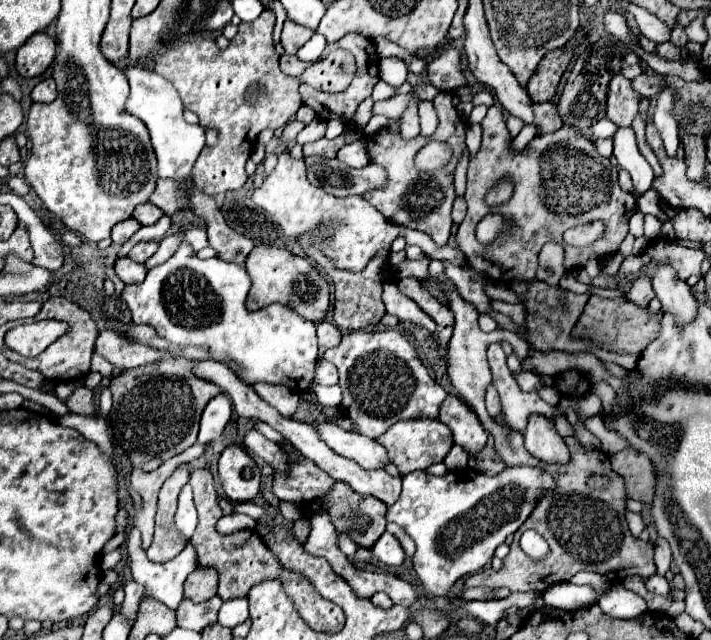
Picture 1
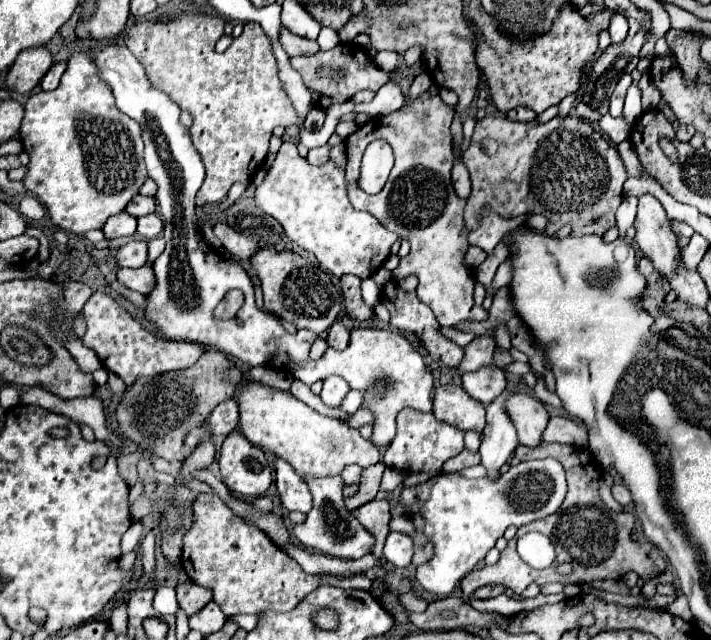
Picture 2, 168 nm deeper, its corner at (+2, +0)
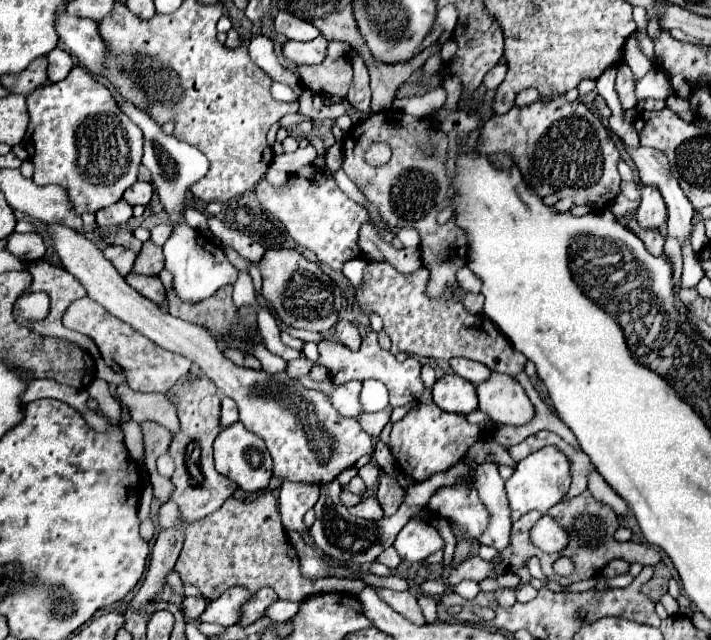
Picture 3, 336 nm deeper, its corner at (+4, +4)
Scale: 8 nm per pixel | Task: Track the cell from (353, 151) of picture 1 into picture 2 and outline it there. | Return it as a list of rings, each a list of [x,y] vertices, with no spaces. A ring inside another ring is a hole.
[[[284,142],[280,146],[276,160],[268,168],[264,182],[256,188],[254,200],[256,200],[258,208],[262,208],[268,216],[276,218],[282,224],[286,236],[292,242],[296,242],[300,248],[312,252],[318,258],[320,266],[324,270],[328,270],[330,274],[334,274],[336,278],[340,278],[344,274],[354,274],[358,278],[370,278],[388,258],[390,246],[396,240],[400,240],[400,236],[396,236],[394,232],[384,228],[372,214],[354,210],[354,206],[348,200],[348,182],[346,182],[346,172],[342,166],[338,166],[332,160],[328,160],[322,166],[312,166],[306,158],[302,158],[298,154],[294,142]]]

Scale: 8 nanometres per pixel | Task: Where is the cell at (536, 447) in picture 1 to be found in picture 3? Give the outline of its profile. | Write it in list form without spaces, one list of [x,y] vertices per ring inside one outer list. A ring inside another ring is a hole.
[[[492,372],[490,380],[478,384],[476,390],[478,408],[496,422],[522,426],[534,418],[534,406],[530,404],[526,390],[508,374]]]

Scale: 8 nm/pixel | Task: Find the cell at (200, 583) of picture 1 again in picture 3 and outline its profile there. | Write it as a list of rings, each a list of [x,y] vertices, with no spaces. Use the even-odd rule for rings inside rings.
[[[184,598],[184,602],[182,602],[182,610],[184,610],[184,616],[188,620],[200,618],[204,608],[206,608],[206,600],[204,598]]]

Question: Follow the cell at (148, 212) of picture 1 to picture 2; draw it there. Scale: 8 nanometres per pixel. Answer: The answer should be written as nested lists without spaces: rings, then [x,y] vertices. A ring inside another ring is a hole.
[[[142,194],[134,196],[134,198],[130,200],[128,208],[126,208],[126,212],[128,212],[130,216],[134,216],[134,218],[148,216],[148,214],[152,214],[154,210],[156,210],[156,202],[154,202],[154,198],[148,198],[148,196],[142,196]]]

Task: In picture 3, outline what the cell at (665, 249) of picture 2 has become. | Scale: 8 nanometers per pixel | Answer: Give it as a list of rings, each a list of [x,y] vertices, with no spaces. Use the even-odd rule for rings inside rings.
[[[642,186],[642,204],[636,212],[638,224],[644,228],[660,228],[666,222],[666,204],[658,188]]]

